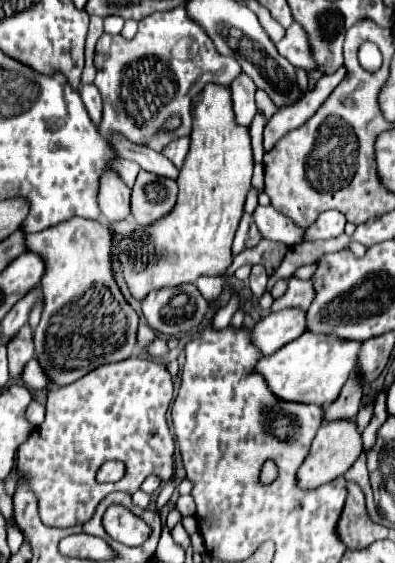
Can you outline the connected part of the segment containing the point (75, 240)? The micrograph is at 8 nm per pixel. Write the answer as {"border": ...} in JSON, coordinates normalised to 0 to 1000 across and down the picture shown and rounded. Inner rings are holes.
{"border":[[[170,391],[170,398],[144,398],[139,405],[119,405],[94,416],[68,416],[63,444],[99,451],[104,462],[114,465],[114,487],[104,494],[109,554],[104,572],[84,593],[84,607],[89,607],[89,632],[139,689],[210,671],[246,650],[316,639],[342,625],[352,561],[316,536],[306,515],[286,497],[276,405],[266,405],[241,391]]]}

